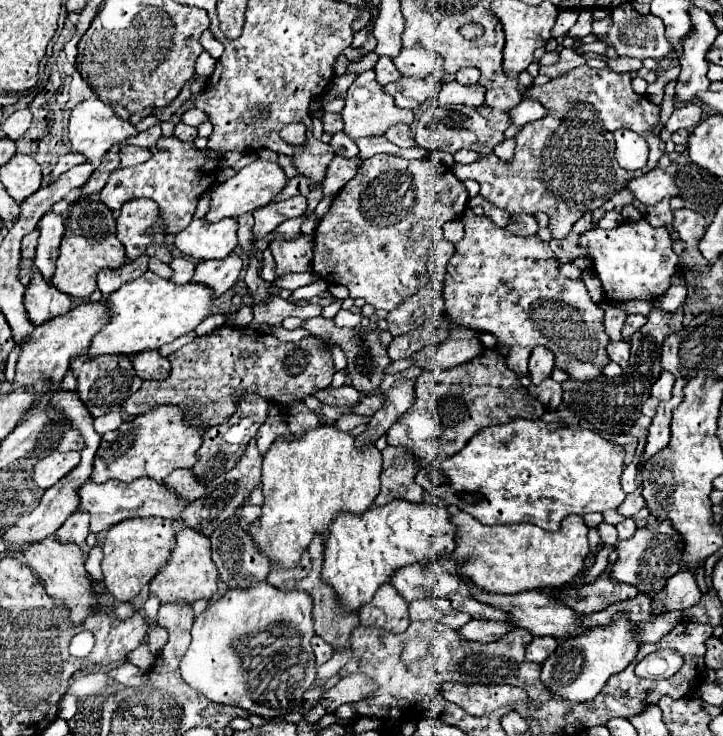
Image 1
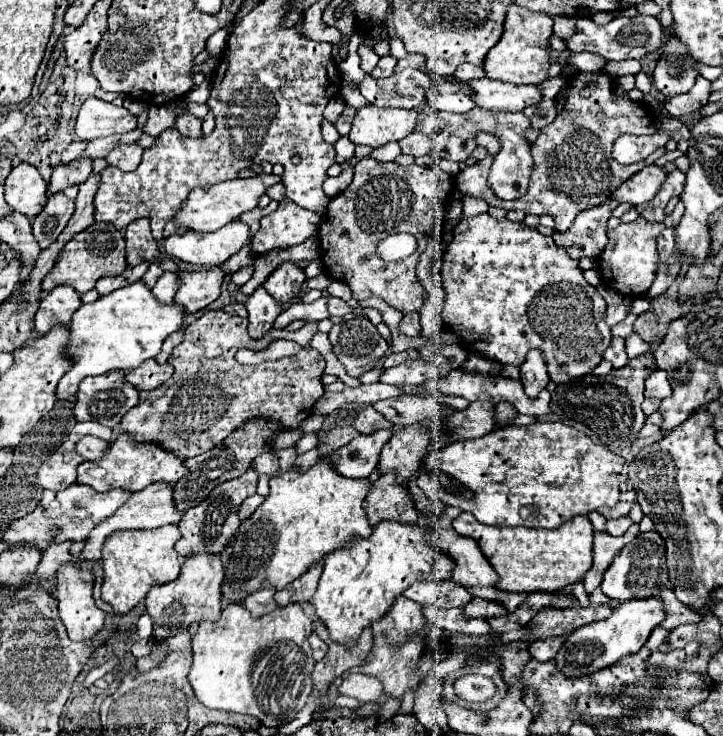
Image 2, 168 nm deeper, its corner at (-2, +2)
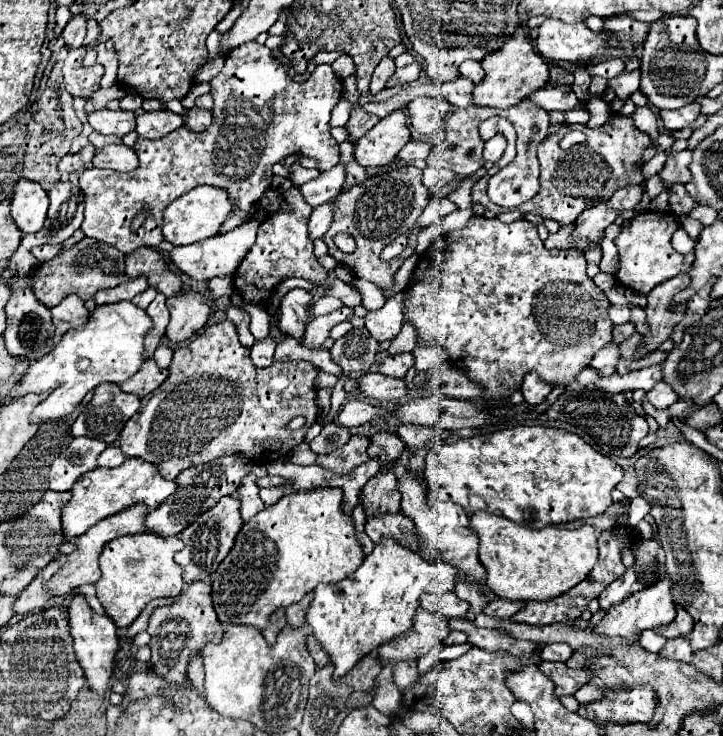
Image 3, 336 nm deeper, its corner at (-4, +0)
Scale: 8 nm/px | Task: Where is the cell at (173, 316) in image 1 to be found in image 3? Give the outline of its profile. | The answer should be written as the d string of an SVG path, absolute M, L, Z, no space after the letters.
M131 300L103 304L91 312L83 326L71 328L63 334L61 342L45 354L41 360L33 362L19 384L11 390L11 396L23 396L27 392L47 394L47 398L35 408L31 420L47 422L71 414L77 404L101 382L125 382L145 362L145 338L153 328L151 316L137 308Z

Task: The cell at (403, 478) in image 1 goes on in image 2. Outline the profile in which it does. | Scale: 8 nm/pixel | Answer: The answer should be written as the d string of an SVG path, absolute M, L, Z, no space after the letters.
M389 472L385 476L379 476L379 480L371 484L371 490L369 490L369 494L367 494L365 502L363 502L363 508L365 508L367 520L369 520L369 524L373 528L383 520L395 520L395 522L401 522L401 524L417 524L417 518L419 518L409 490L395 482L393 472Z

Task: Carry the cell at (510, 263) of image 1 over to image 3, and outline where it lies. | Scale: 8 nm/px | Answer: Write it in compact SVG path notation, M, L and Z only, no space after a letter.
M473 216L471 222L467 224L467 228L449 232L445 236L439 236L437 242L433 242L431 250L419 256L417 268L413 272L413 278L411 278L411 282L409 282L407 290L405 290L405 294L407 294L407 300L405 300L405 320L413 322L413 326L417 328L421 344L431 344L431 346L447 350L453 364L457 364L461 370L465 370L469 378L473 378L475 382L483 384L485 392L483 392L481 398L487 400L487 402L491 402L491 398L503 400L513 390L519 390L521 382L523 382L523 376L527 372L533 372L533 370L551 386L567 386L567 384L571 384L577 378L577 374L583 368L589 366L589 362L593 360L595 352L611 342L611 330L613 330L613 324L609 322L609 316L607 316L611 304L609 304L607 296L585 274L585 268L587 268L587 262L585 262L581 250L575 250L575 248L569 248L569 250L549 250L549 248L545 248L543 240L537 234L535 224L531 224L527 220L517 220L513 224L503 224L497 218L489 220L485 216Z

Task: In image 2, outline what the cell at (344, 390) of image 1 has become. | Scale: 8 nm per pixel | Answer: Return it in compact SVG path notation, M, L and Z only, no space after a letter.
M361 406L357 414L351 418L353 428L357 428L361 434L373 434L383 428L391 428L391 424L373 408L373 406Z

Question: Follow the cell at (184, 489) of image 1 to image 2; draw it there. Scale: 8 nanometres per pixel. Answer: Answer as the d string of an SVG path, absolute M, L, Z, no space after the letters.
M153 484L153 486L147 486L145 490L141 490L137 494L131 494L127 498L127 502L113 516L101 520L95 526L95 530L87 536L85 546L83 546L77 560L81 560L81 562L99 562L101 560L101 546L103 546L105 538L109 534L117 532L117 530L153 530L153 528L159 528L159 526L165 526L165 524L177 524L183 514L177 514L177 508L173 506L171 490L173 490L173 486Z

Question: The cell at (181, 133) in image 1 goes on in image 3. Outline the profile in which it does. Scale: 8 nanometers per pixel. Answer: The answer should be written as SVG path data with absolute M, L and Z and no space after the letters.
M191 108L185 116L185 126L191 130L191 132L203 132L211 126L213 122L213 116L211 112L207 110L201 110L201 108Z

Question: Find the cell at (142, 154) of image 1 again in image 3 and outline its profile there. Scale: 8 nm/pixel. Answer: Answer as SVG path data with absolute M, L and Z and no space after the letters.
M111 144L99 150L93 158L95 168L111 168L117 172L133 172L137 168L137 156L133 148L125 144Z

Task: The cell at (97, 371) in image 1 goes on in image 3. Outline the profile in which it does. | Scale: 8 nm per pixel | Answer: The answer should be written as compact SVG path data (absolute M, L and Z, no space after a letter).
M99 384L91 402L83 406L83 412L71 426L73 436L101 438L107 444L117 440L125 422L139 410L141 400L135 394L127 394L119 384Z

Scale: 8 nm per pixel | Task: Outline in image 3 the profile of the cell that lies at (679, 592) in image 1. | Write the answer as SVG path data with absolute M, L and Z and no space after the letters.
M677 606L677 616L675 616L675 620L673 620L671 624L667 624L667 626L657 628L655 632L661 634L661 636L665 636L665 638L673 638L673 636L689 634L691 628L693 628L693 618L691 618L681 606Z

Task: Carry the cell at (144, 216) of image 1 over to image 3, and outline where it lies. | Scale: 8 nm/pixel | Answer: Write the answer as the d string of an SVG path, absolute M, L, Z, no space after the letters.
M141 246L135 252L127 254L125 258L125 272L135 278L135 276L147 276L149 286L155 290L163 292L165 296L173 296L181 292L181 278L177 272L169 270L167 262L163 256L151 248L151 246Z

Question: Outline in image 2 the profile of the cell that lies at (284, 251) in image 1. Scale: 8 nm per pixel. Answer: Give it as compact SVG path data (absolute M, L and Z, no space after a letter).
M287 262L287 264L281 264L269 278L267 282L263 284L263 288L277 300L277 302L291 302L299 292L301 292L301 286L305 282L305 272L303 268L295 266L293 262Z

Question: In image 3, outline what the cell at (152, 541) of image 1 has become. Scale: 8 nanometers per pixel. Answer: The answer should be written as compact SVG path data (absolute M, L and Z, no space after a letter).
M143 532L133 536L121 536L103 546L99 568L101 578L95 584L97 586L97 598L101 606L105 608L107 616L119 626L129 626L141 610L147 606L147 602L155 598L167 598L167 596L179 596L183 590L183 576L179 564L175 564L173 556L183 548L183 542L177 536L159 536L155 532Z

